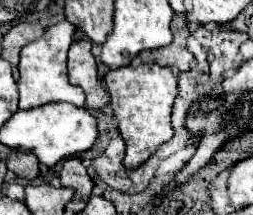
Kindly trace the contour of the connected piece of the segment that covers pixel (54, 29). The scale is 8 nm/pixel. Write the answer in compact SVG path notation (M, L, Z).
M61 21L57 25L51 25L45 29L43 37L29 43L21 51L21 61L19 61L19 109L33 109L41 107L47 103L55 101L67 101L77 107L85 105L85 93L81 87L73 87L67 79L67 51L73 43L73 33L75 25L69 21Z

